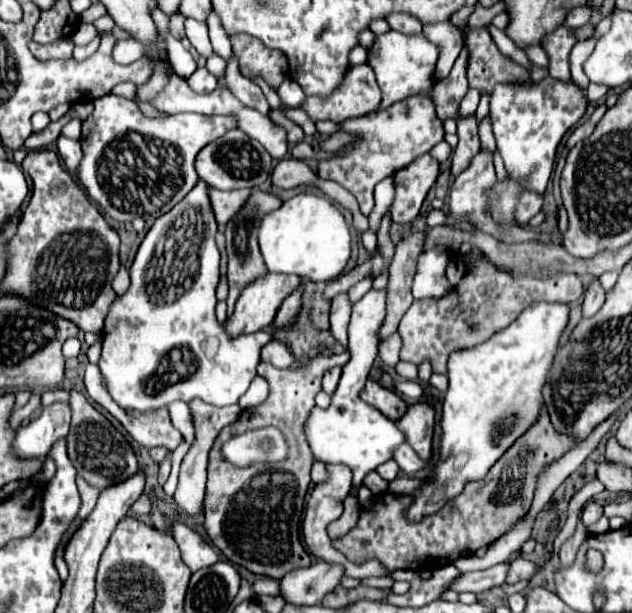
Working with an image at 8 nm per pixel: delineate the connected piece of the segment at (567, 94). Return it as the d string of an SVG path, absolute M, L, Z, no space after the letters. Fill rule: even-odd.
M545 78L541 84L497 84L491 96L491 126L497 142L497 150L505 162L507 174L521 182L523 190L545 194L547 182L553 172L555 152L563 134L577 124L585 114L587 98L579 92L575 84L555 84L555 80Z

